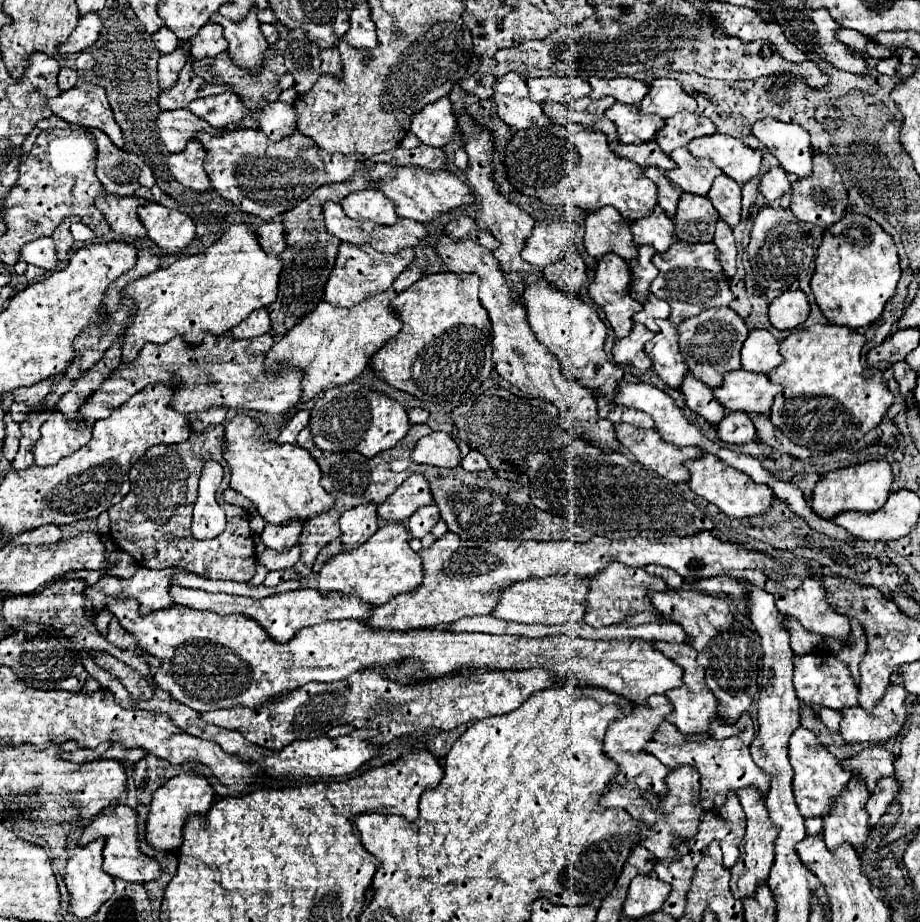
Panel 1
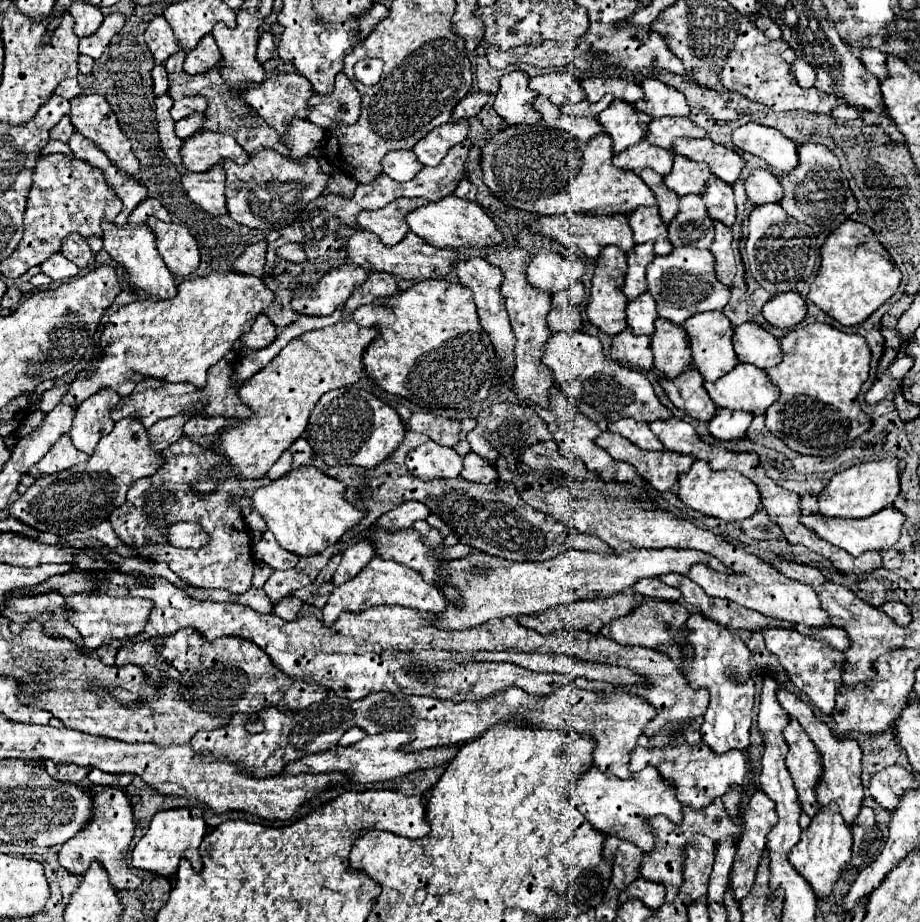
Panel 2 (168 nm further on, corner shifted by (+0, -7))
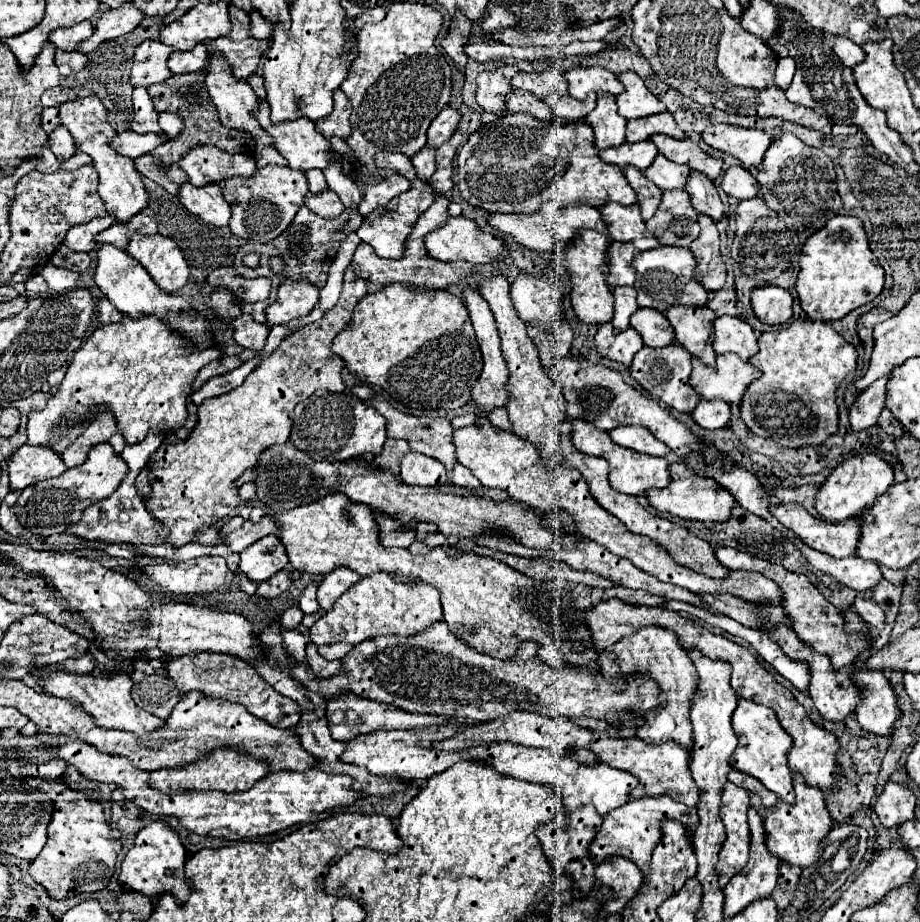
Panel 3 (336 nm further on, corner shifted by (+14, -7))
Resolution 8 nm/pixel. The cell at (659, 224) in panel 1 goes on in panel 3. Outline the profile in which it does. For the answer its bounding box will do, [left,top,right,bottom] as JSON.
[600,203,660,251]

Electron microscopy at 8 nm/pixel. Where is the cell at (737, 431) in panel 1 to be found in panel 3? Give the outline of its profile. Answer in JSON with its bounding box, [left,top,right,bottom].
[692,399,730,431]

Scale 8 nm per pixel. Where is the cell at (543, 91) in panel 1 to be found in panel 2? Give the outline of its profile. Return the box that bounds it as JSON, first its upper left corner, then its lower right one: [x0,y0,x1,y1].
[528,71,586,107]

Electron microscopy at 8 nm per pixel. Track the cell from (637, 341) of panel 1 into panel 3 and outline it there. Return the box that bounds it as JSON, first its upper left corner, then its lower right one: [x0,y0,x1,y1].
[596,323,644,365]

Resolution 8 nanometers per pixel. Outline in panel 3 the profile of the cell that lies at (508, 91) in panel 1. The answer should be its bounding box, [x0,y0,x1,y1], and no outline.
[476,65,518,117]

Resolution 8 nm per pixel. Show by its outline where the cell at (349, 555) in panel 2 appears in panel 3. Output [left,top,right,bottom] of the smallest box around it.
[318,567,358,609]

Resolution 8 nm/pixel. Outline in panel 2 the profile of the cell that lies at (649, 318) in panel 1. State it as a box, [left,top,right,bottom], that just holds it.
[626,291,658,335]

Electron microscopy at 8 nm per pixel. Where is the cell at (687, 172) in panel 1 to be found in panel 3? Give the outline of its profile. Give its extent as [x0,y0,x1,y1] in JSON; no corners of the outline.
[646,153,690,191]

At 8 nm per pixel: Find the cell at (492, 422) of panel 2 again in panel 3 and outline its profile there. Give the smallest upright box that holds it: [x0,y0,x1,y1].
[486,407,514,433]

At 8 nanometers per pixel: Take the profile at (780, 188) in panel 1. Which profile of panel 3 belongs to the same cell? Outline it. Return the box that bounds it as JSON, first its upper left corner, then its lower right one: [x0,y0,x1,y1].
[722,167,760,201]

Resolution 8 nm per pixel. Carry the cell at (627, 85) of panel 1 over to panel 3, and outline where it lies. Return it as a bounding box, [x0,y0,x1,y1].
[564,67,624,99]

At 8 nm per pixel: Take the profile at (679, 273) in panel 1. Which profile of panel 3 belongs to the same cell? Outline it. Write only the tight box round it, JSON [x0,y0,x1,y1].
[634,247,708,313]

